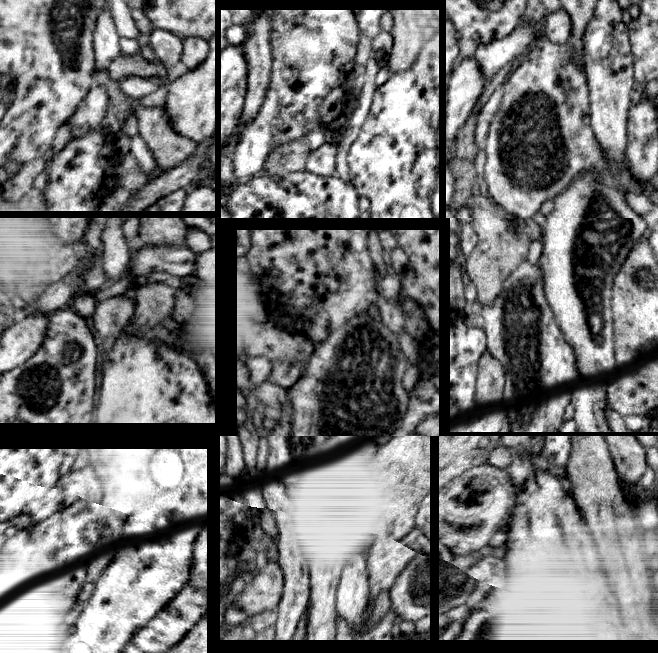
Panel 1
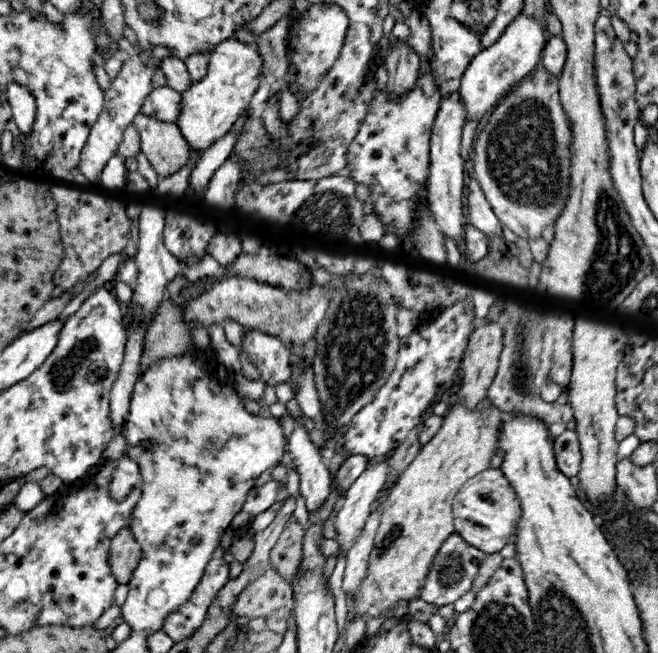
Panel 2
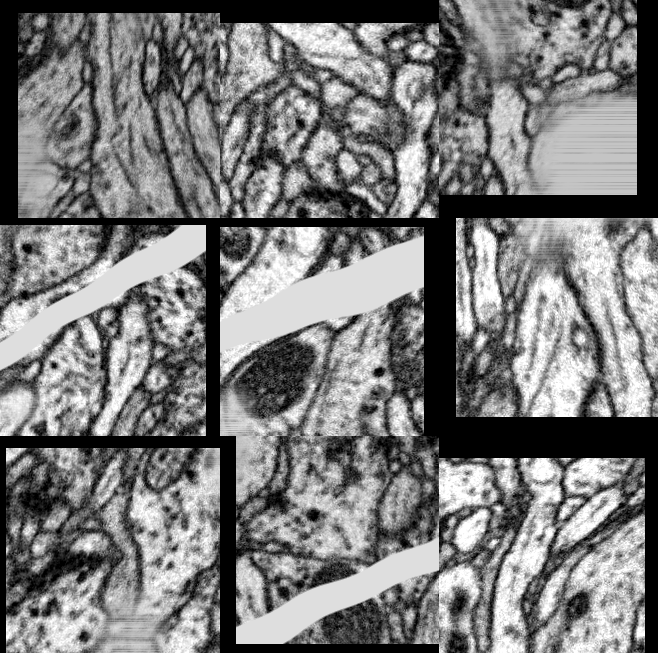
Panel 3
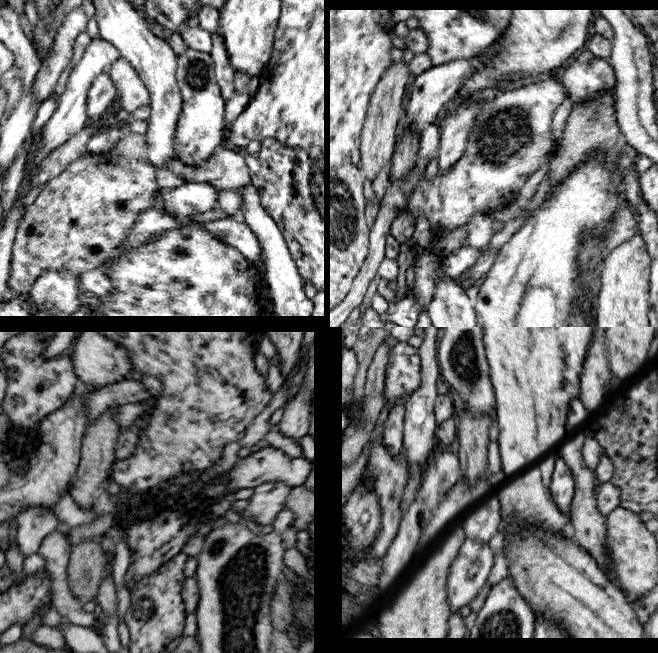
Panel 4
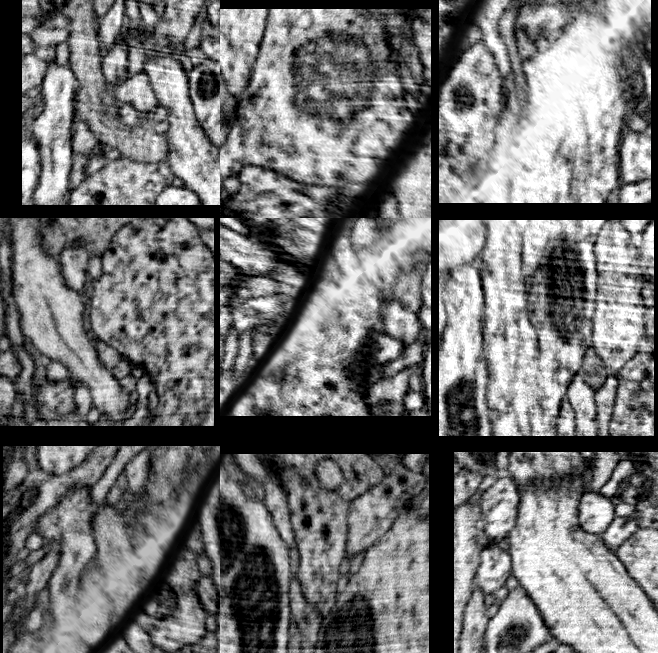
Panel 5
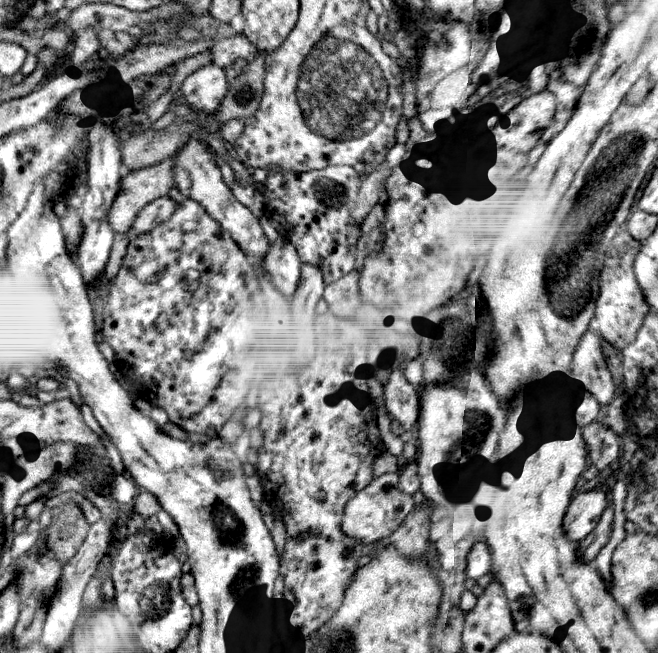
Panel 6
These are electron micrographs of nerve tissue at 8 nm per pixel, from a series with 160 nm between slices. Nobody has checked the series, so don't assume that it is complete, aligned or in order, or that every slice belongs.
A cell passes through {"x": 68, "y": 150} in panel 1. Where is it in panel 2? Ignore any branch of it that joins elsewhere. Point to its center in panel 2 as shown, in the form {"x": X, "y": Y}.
{"x": 114, "y": 179}

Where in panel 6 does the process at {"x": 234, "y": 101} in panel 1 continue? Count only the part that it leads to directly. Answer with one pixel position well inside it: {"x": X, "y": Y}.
{"x": 272, "y": 3}

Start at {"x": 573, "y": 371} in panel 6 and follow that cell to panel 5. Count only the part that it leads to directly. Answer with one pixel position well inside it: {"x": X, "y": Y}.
{"x": 579, "y": 396}

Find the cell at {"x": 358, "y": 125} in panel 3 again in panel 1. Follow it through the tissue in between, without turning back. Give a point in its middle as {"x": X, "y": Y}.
{"x": 172, "y": 149}

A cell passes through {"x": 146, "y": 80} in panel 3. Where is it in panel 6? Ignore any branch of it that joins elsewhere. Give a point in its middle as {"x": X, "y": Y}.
{"x": 586, "y": 508}

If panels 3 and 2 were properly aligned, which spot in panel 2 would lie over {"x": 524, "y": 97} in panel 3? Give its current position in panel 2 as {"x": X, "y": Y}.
{"x": 305, "y": 288}

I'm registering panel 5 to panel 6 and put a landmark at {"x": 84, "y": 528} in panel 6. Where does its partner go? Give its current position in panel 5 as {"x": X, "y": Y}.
{"x": 97, "y": 561}

